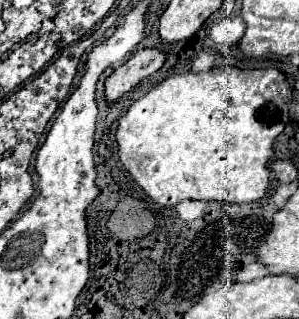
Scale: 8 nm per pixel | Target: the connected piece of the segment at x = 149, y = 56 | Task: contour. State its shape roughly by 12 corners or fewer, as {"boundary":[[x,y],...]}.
{"boundary":[[160,47],[138,49],[106,79],[106,99],[118,101],[166,61]]}

